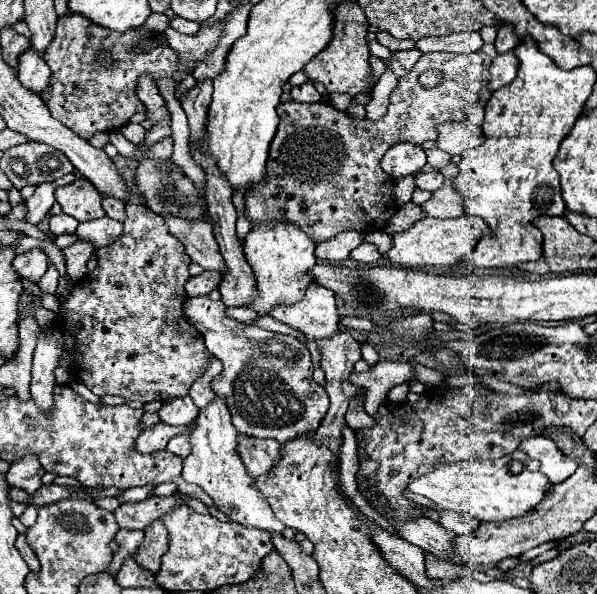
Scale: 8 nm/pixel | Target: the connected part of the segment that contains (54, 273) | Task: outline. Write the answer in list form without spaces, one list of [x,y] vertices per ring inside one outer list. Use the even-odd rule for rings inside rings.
[[[49,262],[46,273],[38,282],[38,287],[43,293],[55,295],[59,283],[59,277],[60,275],[56,268]]]

